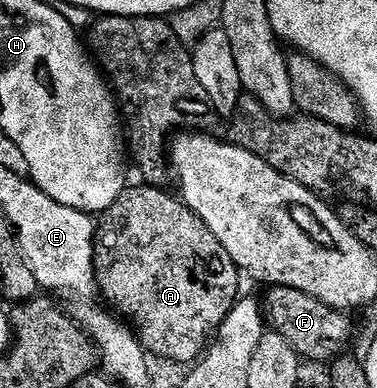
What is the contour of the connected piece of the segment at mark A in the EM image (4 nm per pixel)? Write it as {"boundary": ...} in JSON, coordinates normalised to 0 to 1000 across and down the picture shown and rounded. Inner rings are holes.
{"boundary":[[[424,479],[379,482],[332,482],[326,500],[263,559],[255,593],[255,740],[263,760],[276,760],[310,794],[305,802],[345,830],[385,907],[406,920],[459,928],[467,938],[507,943],[541,915],[573,848],[623,789],[639,760],[642,704],[610,655],[599,655],[589,624],[557,603],[546,572],[517,557],[485,515],[459,497],[456,508],[451,497],[432,495],[438,487]]]}

